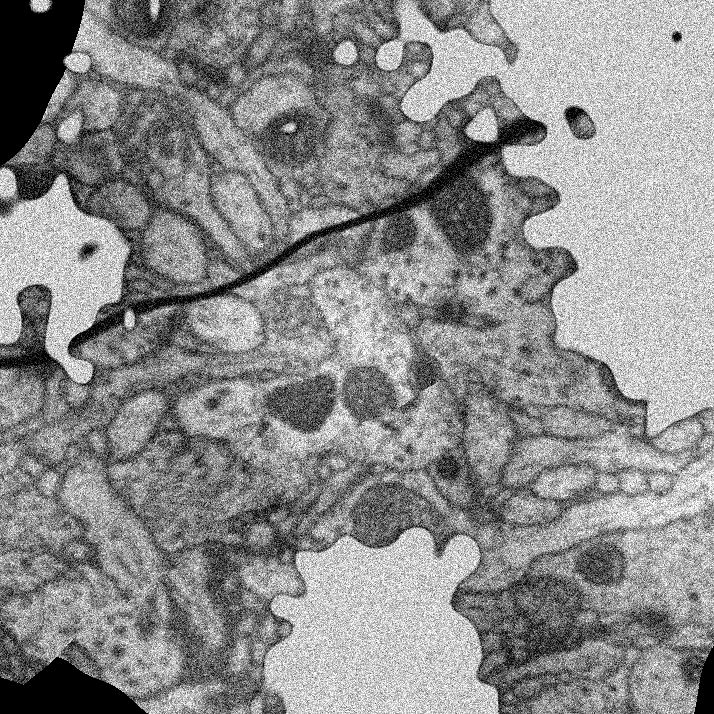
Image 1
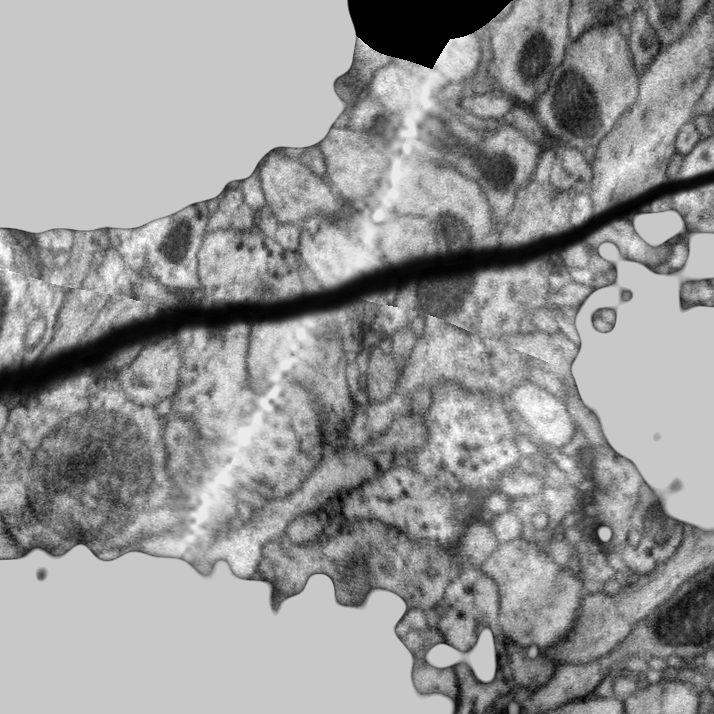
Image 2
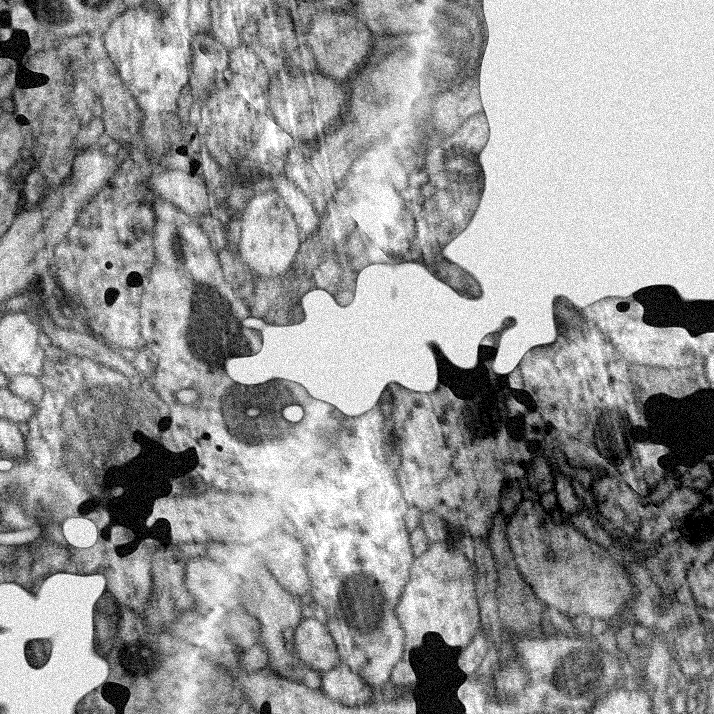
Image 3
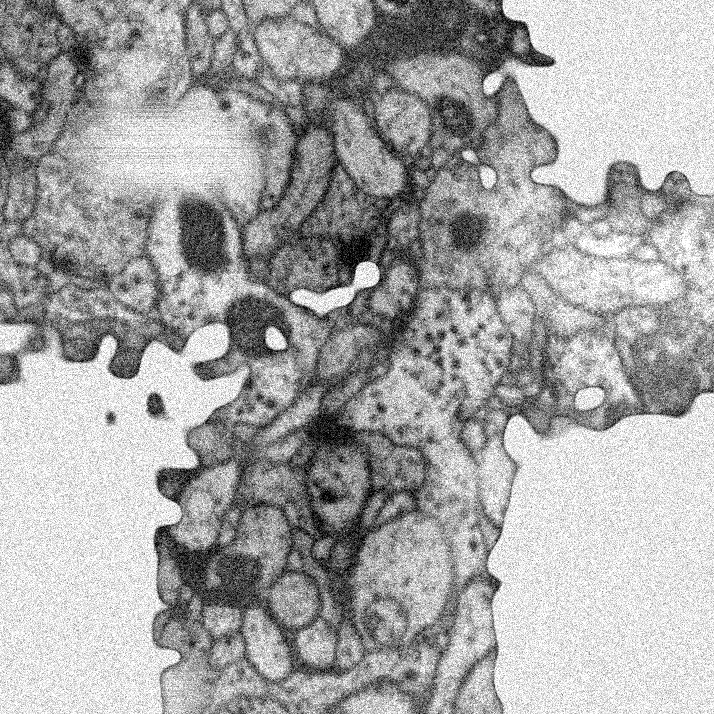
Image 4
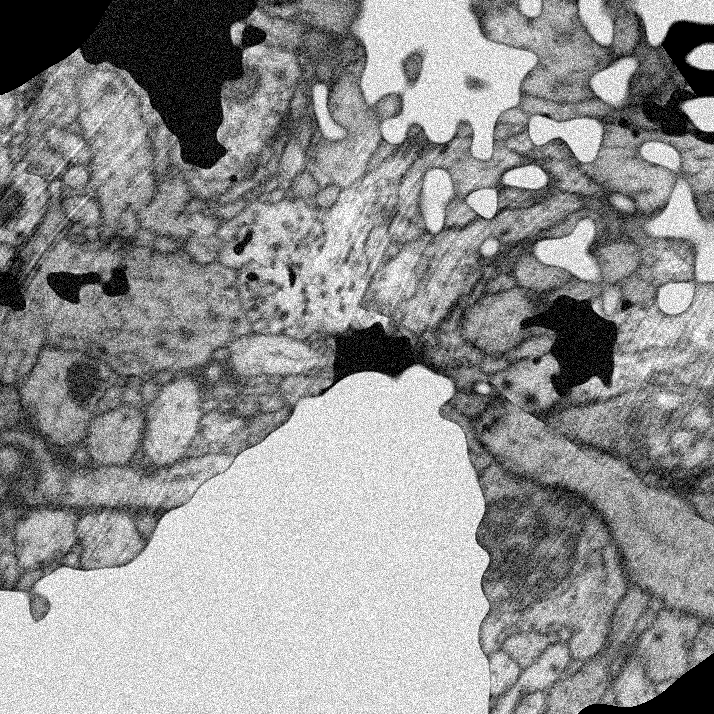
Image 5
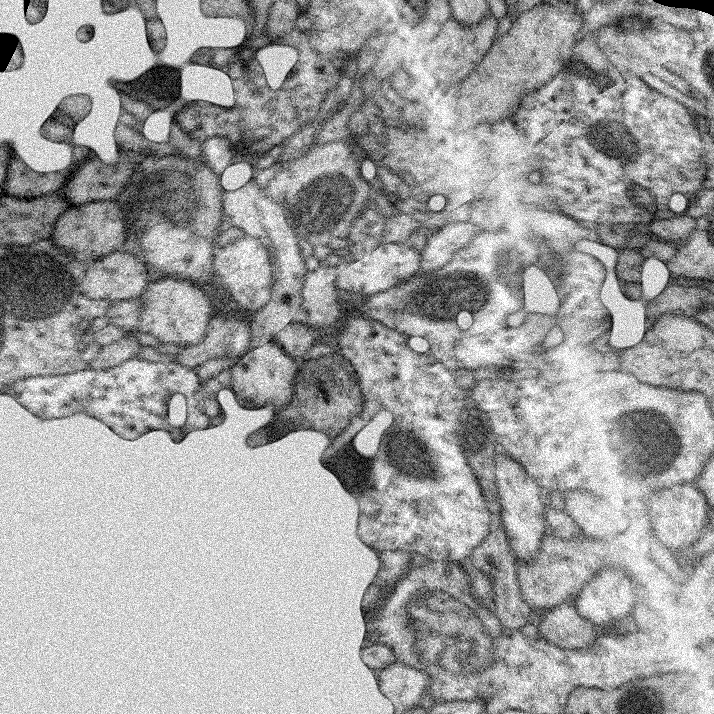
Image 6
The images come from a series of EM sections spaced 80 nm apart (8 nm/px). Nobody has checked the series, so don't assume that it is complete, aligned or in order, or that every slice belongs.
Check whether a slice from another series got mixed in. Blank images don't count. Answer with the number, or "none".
none

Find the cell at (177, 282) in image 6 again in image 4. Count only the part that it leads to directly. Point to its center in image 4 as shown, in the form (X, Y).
(296, 52)

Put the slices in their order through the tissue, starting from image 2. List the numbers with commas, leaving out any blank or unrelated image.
2, 4, 5, 3, 1, 6

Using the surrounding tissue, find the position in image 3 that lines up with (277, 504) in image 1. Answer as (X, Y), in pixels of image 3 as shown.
(85, 314)

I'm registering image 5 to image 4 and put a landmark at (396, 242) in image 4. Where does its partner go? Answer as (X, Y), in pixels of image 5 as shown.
(232, 371)

